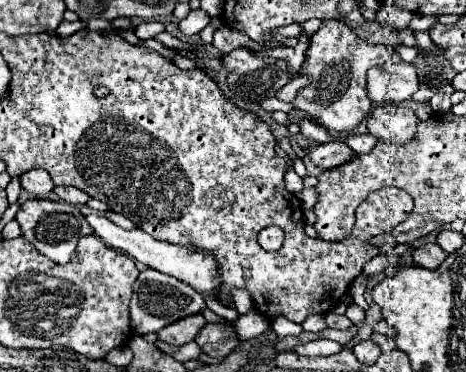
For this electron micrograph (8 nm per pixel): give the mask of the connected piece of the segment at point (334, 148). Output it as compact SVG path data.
M330 142L330 144L314 146L308 156L316 166L322 166L324 170L330 170L330 168L336 168L336 166L344 164L346 160L350 160L354 156L354 152L342 142Z

